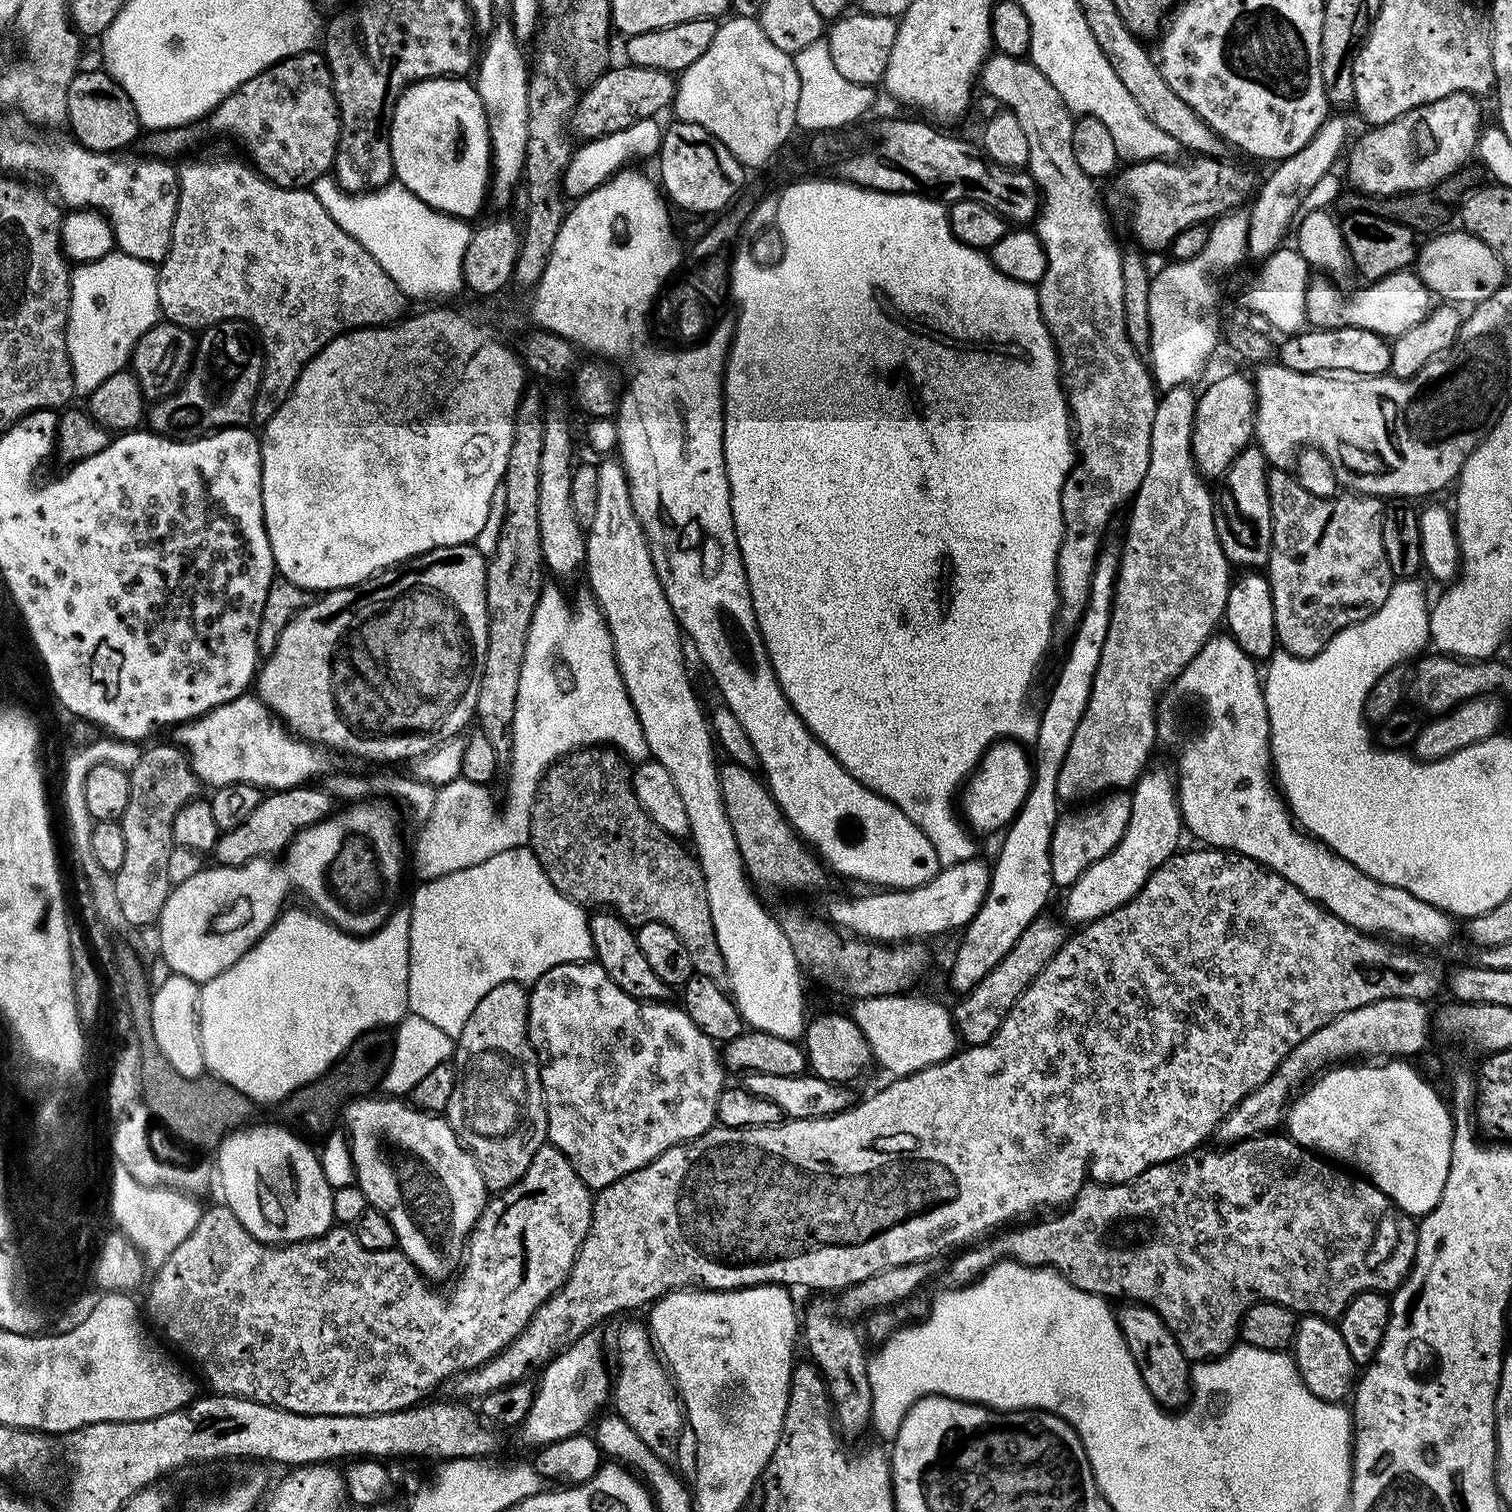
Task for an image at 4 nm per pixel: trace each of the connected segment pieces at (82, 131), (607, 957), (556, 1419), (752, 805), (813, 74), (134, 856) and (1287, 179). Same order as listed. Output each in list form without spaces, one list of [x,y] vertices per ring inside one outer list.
[[[80,70],[76,73],[73,81],[69,84],[69,93],[66,94],[66,110],[68,111],[67,127],[71,135],[80,143],[83,148],[91,152],[106,152],[109,154],[123,153],[123,148],[128,148],[136,139],[142,136],[142,125],[138,118],[138,110],[134,110],[134,102],[126,94],[126,90],[118,81],[109,76],[107,71],[85,72]]]
[[[596,910],[588,916],[588,929],[592,939],[595,963],[606,970],[606,974],[626,994],[645,1002],[668,1002],[673,999],[673,989],[658,978],[656,971],[646,962],[638,946],[633,929],[624,923],[621,916],[611,910]]]
[[[595,1331],[584,1333],[544,1366],[534,1390],[532,1406],[518,1430],[524,1445],[541,1448],[562,1438],[577,1436],[591,1425],[593,1418],[602,1410],[600,1408],[607,1405],[612,1378],[606,1374],[596,1335]]]
[[[731,762],[725,763],[719,769],[719,774],[726,817],[734,830],[734,839],[747,875],[757,885],[769,884],[772,888],[818,887],[826,877],[826,869],[792,829],[792,824],[776,804],[765,781],[753,769]]]
[[[827,43],[806,46],[794,56],[798,70],[798,110],[796,128],[805,128],[808,134],[828,134],[831,128],[844,128],[860,120],[872,108],[873,89],[867,84],[852,82],[841,75],[832,59]]]
[[[175,743],[156,744],[153,748],[145,747],[138,759],[138,764],[128,772],[130,782],[130,802],[126,802],[126,810],[121,814],[119,821],[122,826],[122,835],[126,838],[126,854],[122,866],[115,872],[118,903],[122,908],[122,917],[126,925],[144,928],[147,924],[155,925],[159,921],[162,910],[166,906],[166,898],[171,894],[173,885],[166,875],[166,865],[174,847],[172,827],[174,814],[182,810],[191,800],[197,799],[198,790],[202,785],[197,780],[185,750]]]
[[[1336,114],[1329,115],[1322,127],[1314,134],[1314,138],[1310,138],[1310,142],[1306,142],[1306,146],[1302,146],[1302,150],[1298,150],[1298,154],[1290,154],[1286,159],[1279,161],[1273,167],[1276,169],[1265,180],[1263,177],[1248,215],[1248,247],[1246,252],[1249,257],[1253,256],[1256,262],[1263,261],[1285,243],[1284,235],[1287,232],[1289,235],[1290,229],[1301,211],[1304,197],[1310,190],[1314,190],[1314,186],[1320,184],[1320,179],[1323,176],[1329,175],[1335,169],[1332,167],[1335,166],[1340,151],[1342,151],[1341,156],[1345,151],[1346,145],[1349,143],[1347,140],[1347,122]]]

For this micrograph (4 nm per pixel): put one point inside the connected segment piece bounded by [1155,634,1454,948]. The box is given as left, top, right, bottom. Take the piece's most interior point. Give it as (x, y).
(1229, 799)

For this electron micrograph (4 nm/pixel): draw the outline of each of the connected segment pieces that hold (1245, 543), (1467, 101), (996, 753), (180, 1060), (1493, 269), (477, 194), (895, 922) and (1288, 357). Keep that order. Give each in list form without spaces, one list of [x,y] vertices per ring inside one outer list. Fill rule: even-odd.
[[[1249,446],[1241,450],[1234,458],[1232,465],[1225,470],[1219,481],[1220,492],[1215,493],[1214,526],[1218,530],[1218,542],[1226,554],[1229,565],[1240,567],[1240,570],[1260,570],[1267,565],[1272,549],[1272,511],[1268,493],[1268,474],[1270,465],[1259,446]]]
[[[1455,92],[1438,102],[1430,102],[1394,118],[1379,126],[1369,127],[1368,133],[1351,145],[1348,156],[1348,180],[1355,191],[1365,196],[1398,196],[1402,192],[1413,192],[1434,186],[1448,176],[1459,172],[1469,163],[1468,155],[1475,153],[1482,131],[1480,104],[1470,92]]]
[[[1007,739],[991,744],[984,751],[984,757],[972,775],[964,781],[958,796],[958,804],[967,827],[972,830],[977,828],[980,832],[998,831],[997,833],[1007,829],[1012,819],[1020,813],[1020,807],[1028,796],[1033,771],[1029,749],[1023,743]]]
[[[168,974],[163,981],[155,985],[150,996],[150,1029],[157,1040],[158,1050],[178,1075],[185,1076],[188,1080],[203,1077],[206,1072],[198,1011],[200,989],[201,985],[195,980]]]
[[[1463,230],[1441,231],[1419,245],[1414,271],[1420,281],[1428,287],[1433,297],[1456,306],[1481,304],[1490,294],[1494,294],[1506,282],[1504,263],[1478,237]]]
[[[436,76],[432,80],[411,84],[397,98],[392,109],[388,141],[395,179],[419,200],[426,202],[426,206],[465,222],[483,210],[484,200],[486,204],[490,196],[492,143],[488,137],[488,119],[482,98],[467,79]]]
[[[973,858],[961,864],[950,864],[941,867],[936,877],[917,888],[903,890],[876,890],[873,896],[860,896],[857,900],[836,900],[829,906],[828,912],[831,923],[845,933],[853,934],[858,938],[879,942],[881,944],[895,944],[897,942],[924,942],[927,936],[940,936],[943,932],[952,932],[967,928],[968,923],[978,914],[982,902],[988,893],[992,881],[992,869],[980,858]]]
[[[1354,326],[1301,330],[1281,339],[1278,347],[1279,363],[1299,372],[1353,372],[1382,376],[1389,371],[1392,357],[1392,345],[1385,337],[1379,336],[1374,330]]]

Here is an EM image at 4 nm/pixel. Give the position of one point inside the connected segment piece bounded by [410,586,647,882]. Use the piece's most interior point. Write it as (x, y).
(570, 696)

